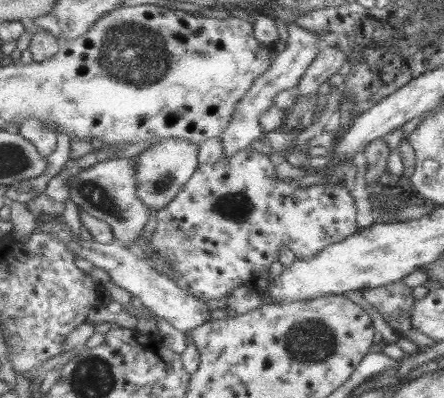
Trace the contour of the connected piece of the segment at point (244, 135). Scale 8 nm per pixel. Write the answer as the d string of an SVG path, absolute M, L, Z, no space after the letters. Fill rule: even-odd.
M286 24L286 26L289 37L285 49L277 54L276 59L270 65L270 70L261 74L254 81L252 88L237 104L232 120L221 136L225 148L224 157L222 157L224 159L232 158L241 150L248 149L254 140L258 140L262 133L265 133L260 126L260 116L272 108L274 96L281 90L293 90L294 87L297 87L299 80L307 73L311 62L314 62L322 48L327 46L325 39L321 38L321 34L317 34L313 30L302 28L298 24L292 24L292 26Z

